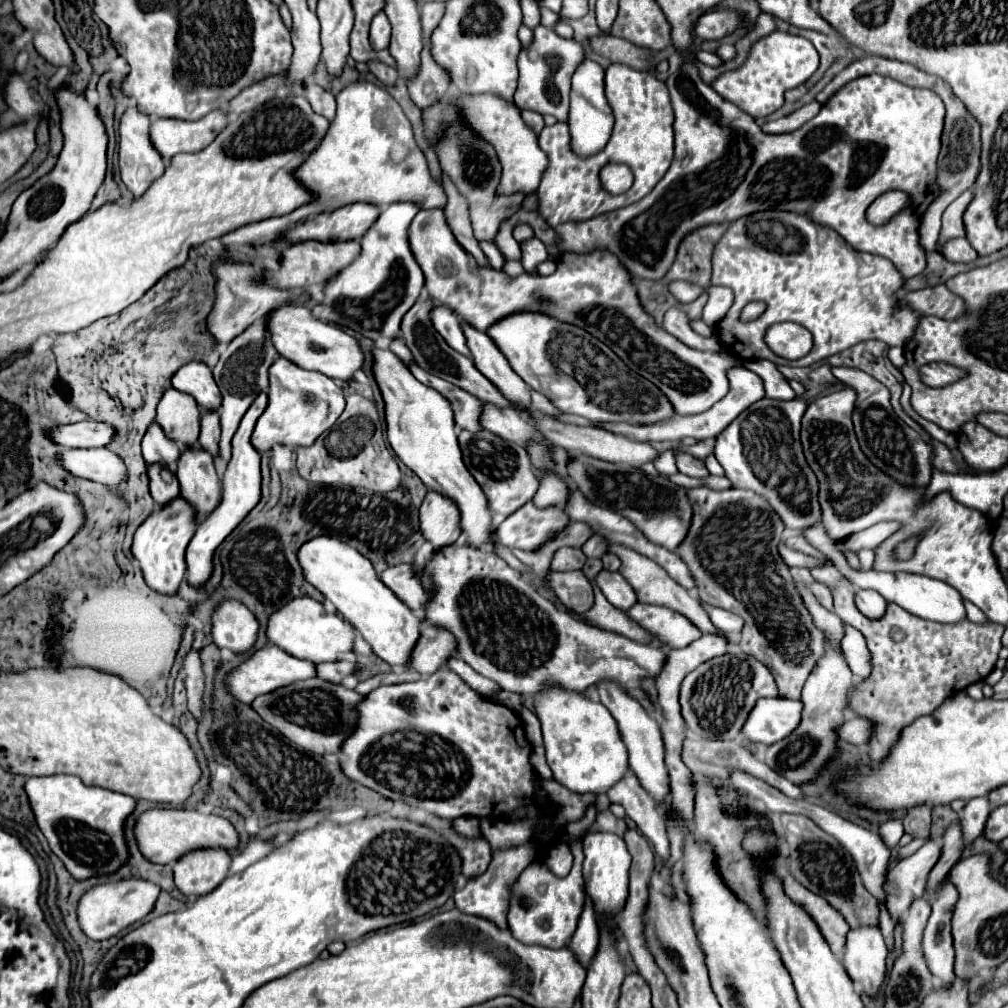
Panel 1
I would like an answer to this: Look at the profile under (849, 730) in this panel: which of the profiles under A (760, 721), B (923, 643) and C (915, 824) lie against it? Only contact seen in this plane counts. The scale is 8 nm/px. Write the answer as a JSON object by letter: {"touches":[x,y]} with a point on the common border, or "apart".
{"A":"apart","B":{"touches":[871,723]},"C":"apart"}

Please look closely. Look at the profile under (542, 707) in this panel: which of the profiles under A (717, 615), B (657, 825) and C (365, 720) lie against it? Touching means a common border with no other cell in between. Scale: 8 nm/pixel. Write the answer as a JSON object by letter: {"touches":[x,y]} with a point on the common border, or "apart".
{"A":"apart","B":{"touches":[616,782]},"C":{"touches":[573,790]}}

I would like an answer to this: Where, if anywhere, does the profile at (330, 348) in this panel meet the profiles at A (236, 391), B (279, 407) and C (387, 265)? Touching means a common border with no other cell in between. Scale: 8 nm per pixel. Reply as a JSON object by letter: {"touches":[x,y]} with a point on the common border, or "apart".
{"A":{"touches":[270,338]},"B":{"touches":[307,369]},"C":{"touches":[330,323]}}

